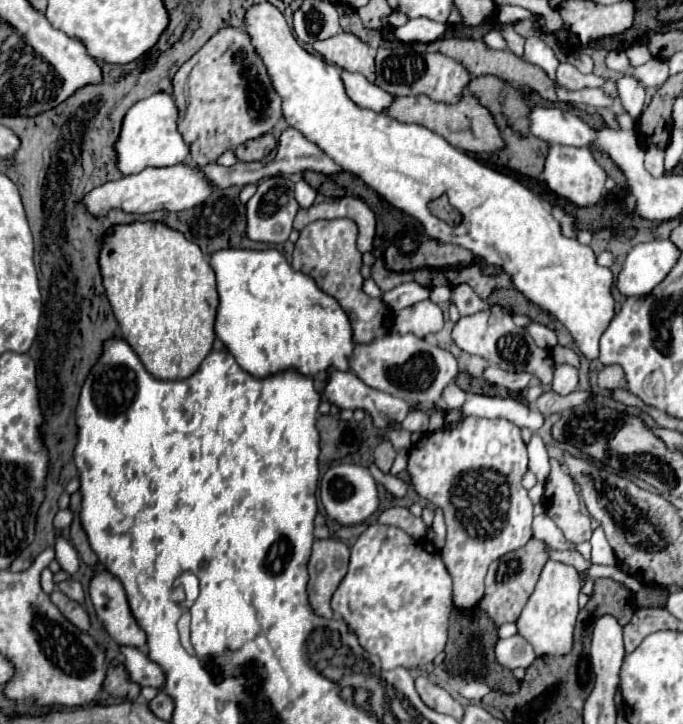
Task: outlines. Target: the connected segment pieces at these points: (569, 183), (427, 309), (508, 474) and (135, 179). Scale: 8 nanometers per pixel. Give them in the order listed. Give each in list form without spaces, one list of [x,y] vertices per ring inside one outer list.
[[[553,144],[549,148],[549,154],[547,154],[547,160],[545,160],[543,180],[545,180],[545,184],[555,194],[567,198],[573,204],[577,204],[577,206],[595,206],[603,198],[607,174],[597,164],[597,160],[593,158],[593,154],[591,154],[589,148],[575,148],[575,146]]]
[[[421,300],[409,308],[403,308],[395,314],[395,324],[393,330],[399,334],[415,334],[415,336],[427,336],[427,334],[435,334],[443,328],[443,312],[441,308],[427,300]]]
[[[467,416],[455,430],[443,428],[435,434],[425,434],[425,438],[411,450],[407,470],[415,492],[443,508],[447,540],[441,550],[441,558],[453,578],[453,604],[457,608],[475,608],[483,598],[483,576],[489,564],[507,552],[523,548],[533,538],[533,502],[521,484],[523,474],[527,472],[527,450],[521,430],[505,418],[491,420]]]
[[[183,162],[171,168],[145,168],[139,174],[123,176],[119,180],[95,186],[83,196],[81,204],[95,218],[107,216],[109,210],[123,210],[127,214],[149,214],[157,210],[179,212],[183,208],[193,208],[195,204],[201,204],[209,194],[211,186],[207,184],[203,172],[199,168],[193,168],[189,162]]]

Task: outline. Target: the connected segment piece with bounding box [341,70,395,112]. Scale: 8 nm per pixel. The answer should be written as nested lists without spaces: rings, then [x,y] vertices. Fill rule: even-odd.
[[[341,72],[347,96],[359,106],[359,108],[367,108],[373,112],[385,112],[395,96],[391,96],[389,92],[383,92],[377,84],[371,84],[363,74],[355,74],[355,72]]]

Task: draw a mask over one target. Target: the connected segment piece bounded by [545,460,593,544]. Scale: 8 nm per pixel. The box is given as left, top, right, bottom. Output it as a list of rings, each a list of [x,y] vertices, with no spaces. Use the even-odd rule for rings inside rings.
[[[551,460],[551,474],[545,484],[545,512],[571,542],[579,544],[591,538],[591,520],[581,512],[575,482],[557,460]]]

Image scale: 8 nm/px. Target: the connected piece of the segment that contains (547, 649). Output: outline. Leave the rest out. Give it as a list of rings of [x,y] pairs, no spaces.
[[[549,560],[543,566],[535,592],[531,594],[529,602],[525,604],[525,608],[517,620],[519,634],[533,646],[535,654],[563,656],[563,654],[571,652],[573,630],[575,630],[577,612],[579,612],[579,604],[577,604],[579,592],[581,592],[579,574],[573,566],[563,564],[563,562],[553,562],[553,560]]]

